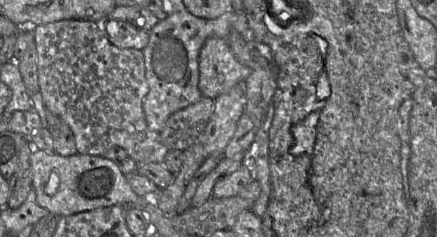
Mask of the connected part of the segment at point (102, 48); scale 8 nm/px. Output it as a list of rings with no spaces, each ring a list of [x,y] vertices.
[[[65,19],[51,23],[45,23],[32,27],[34,41],[37,52],[37,67],[40,93],[44,106],[47,110],[61,118],[72,130],[77,153],[89,155],[104,155],[112,147],[118,146],[126,150],[128,155],[134,159],[138,165],[147,163],[161,163],[169,152],[159,132],[151,130],[146,122],[145,112],[143,110],[143,98],[148,92],[148,83],[146,80],[145,55],[143,49],[134,47],[120,46],[113,42],[103,25],[103,22],[85,19]]]

